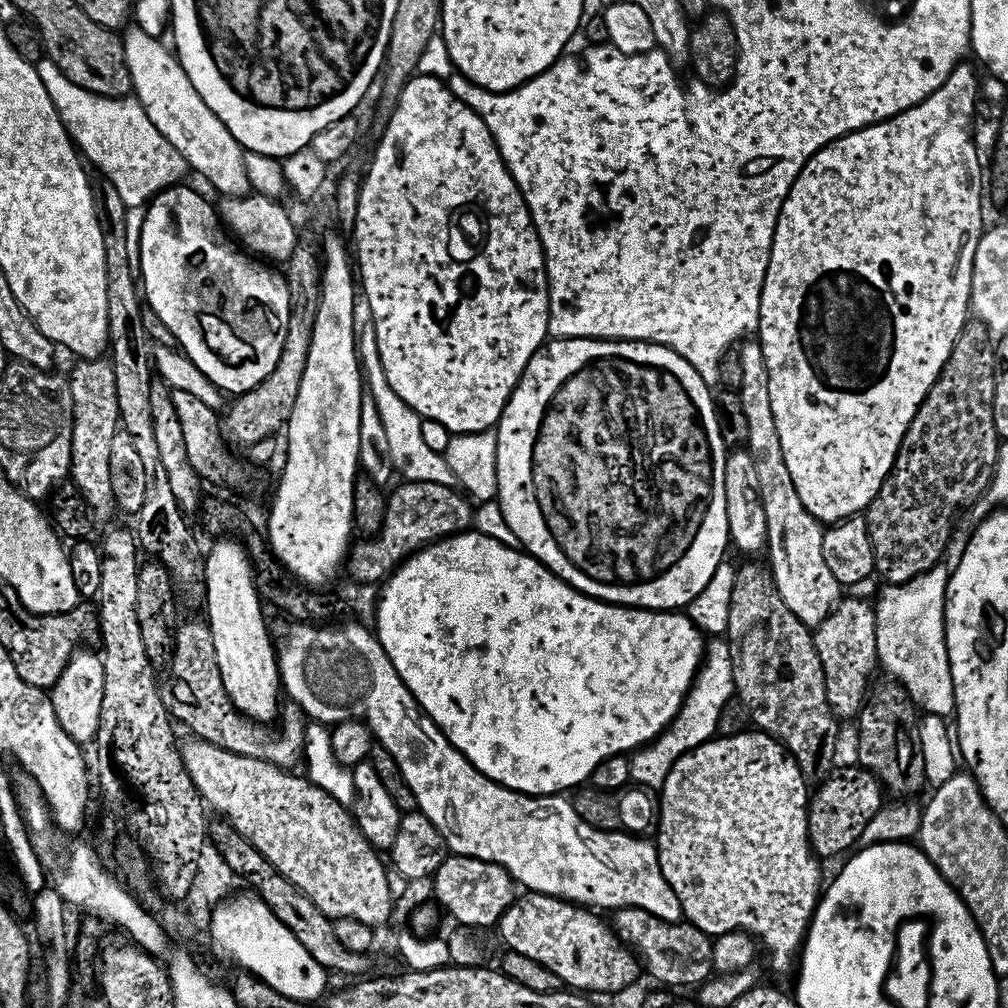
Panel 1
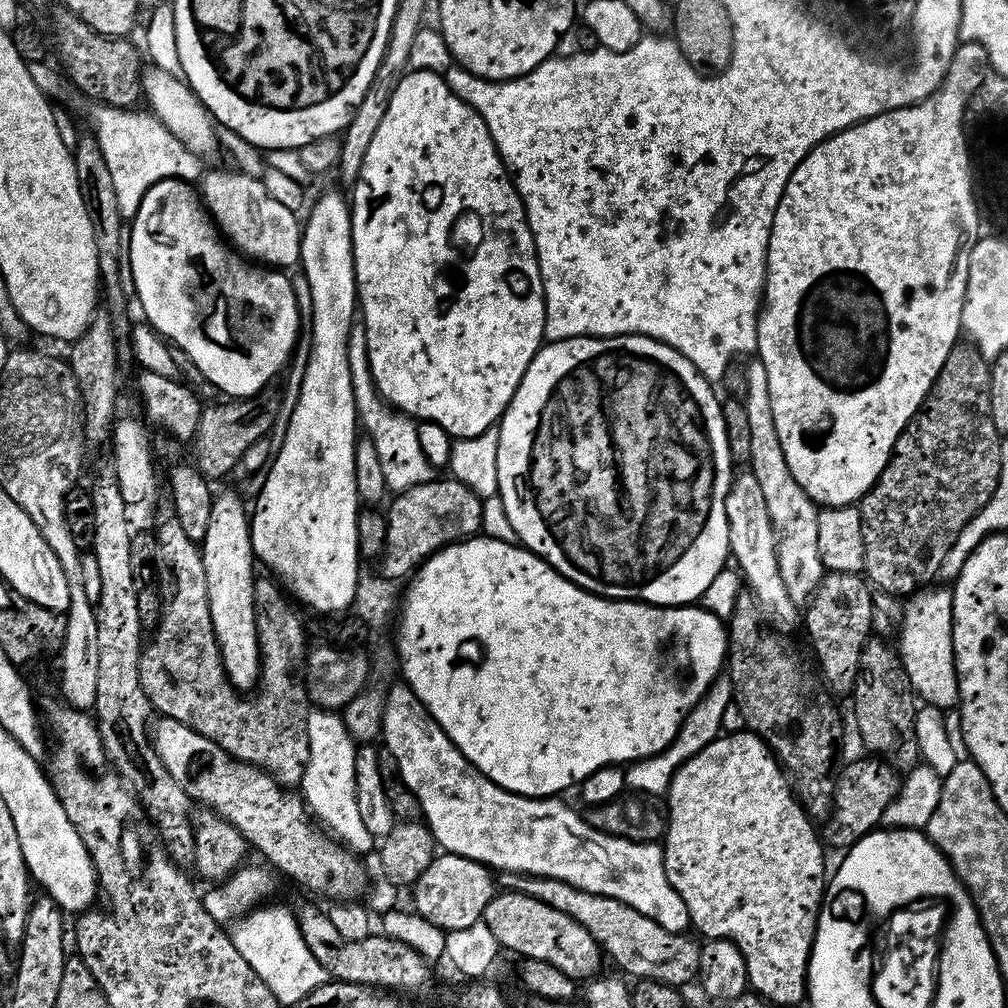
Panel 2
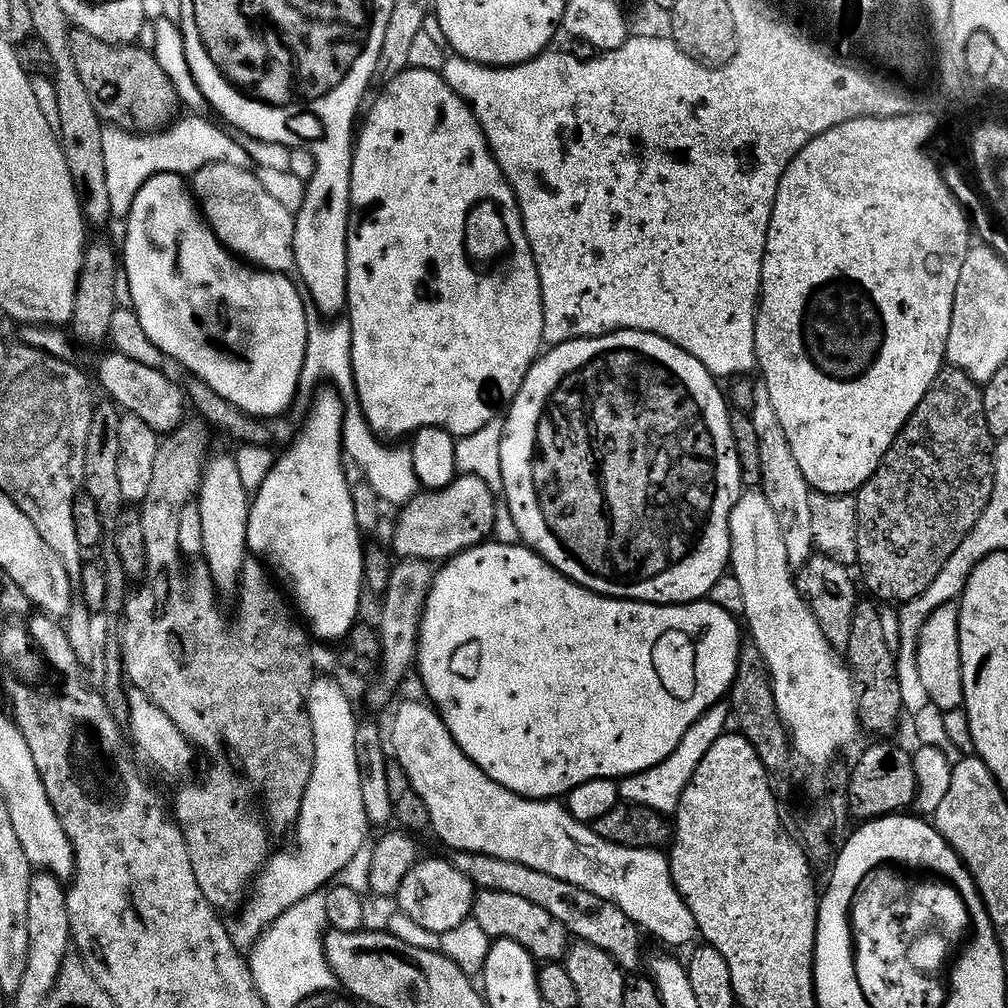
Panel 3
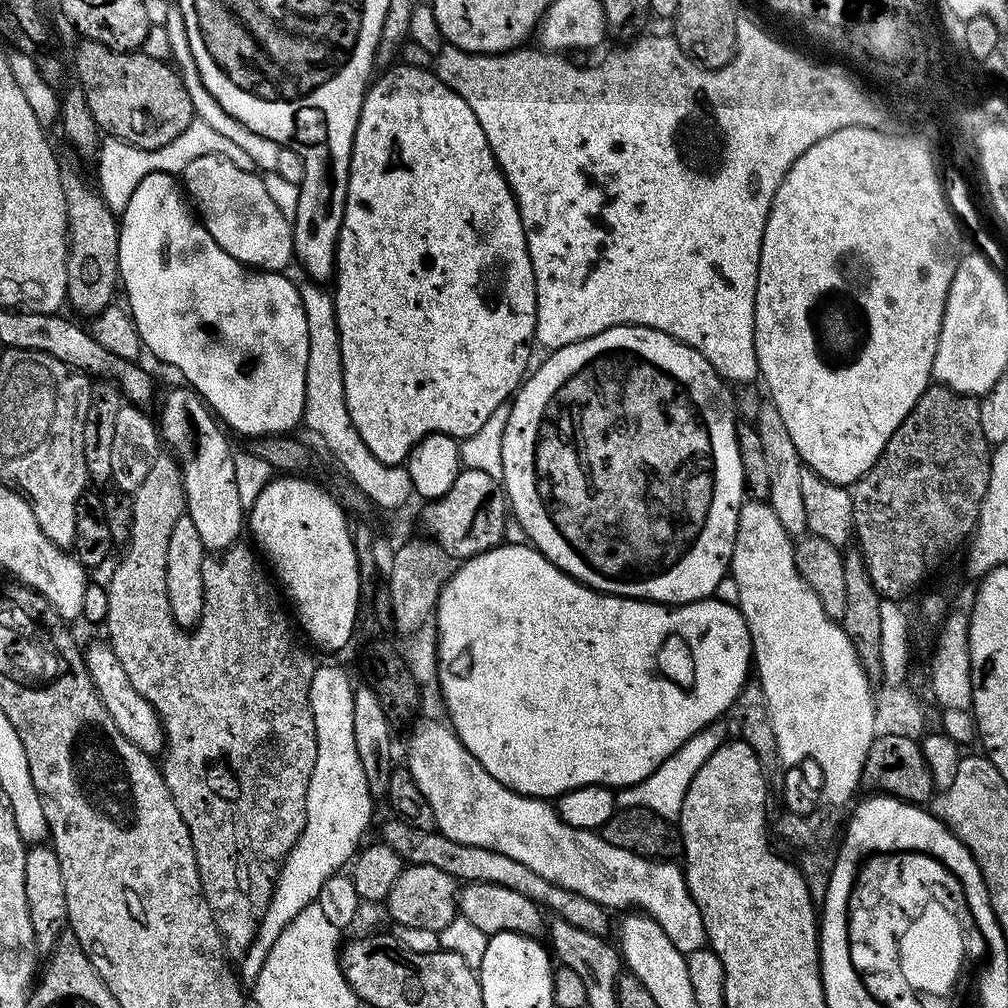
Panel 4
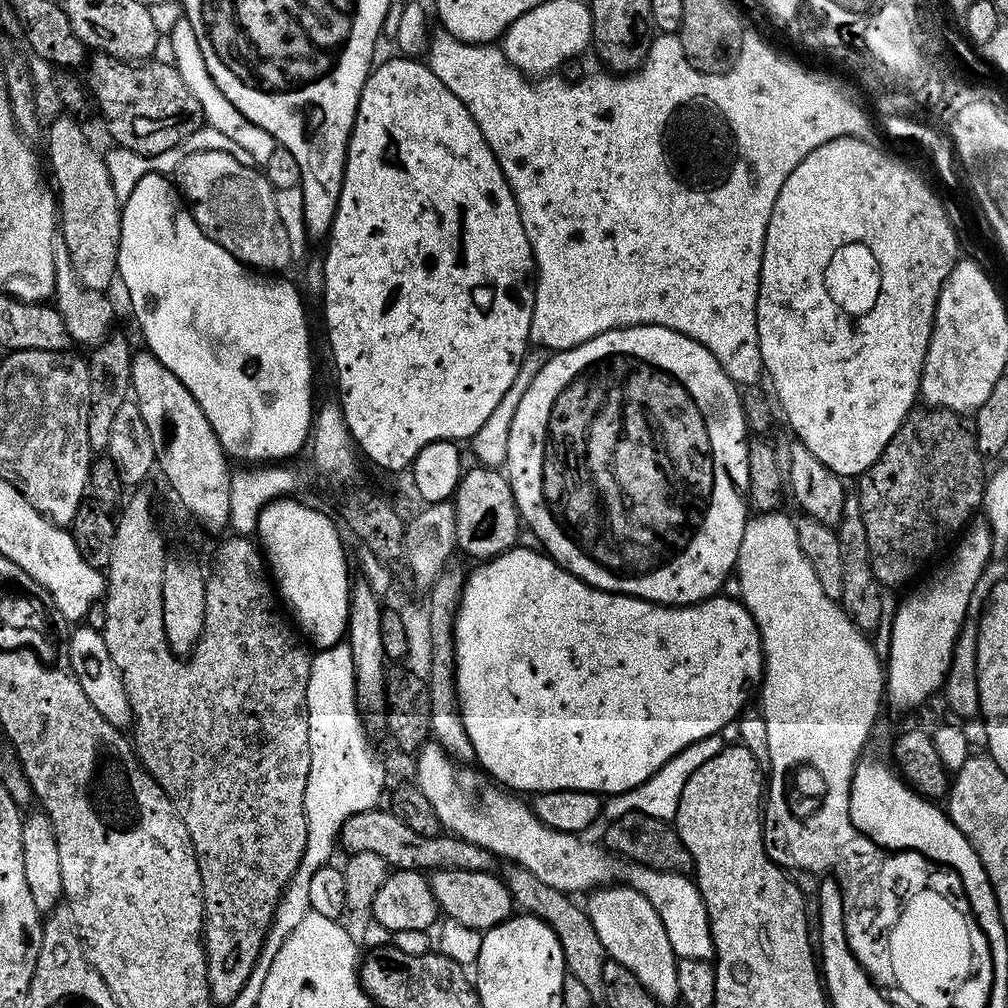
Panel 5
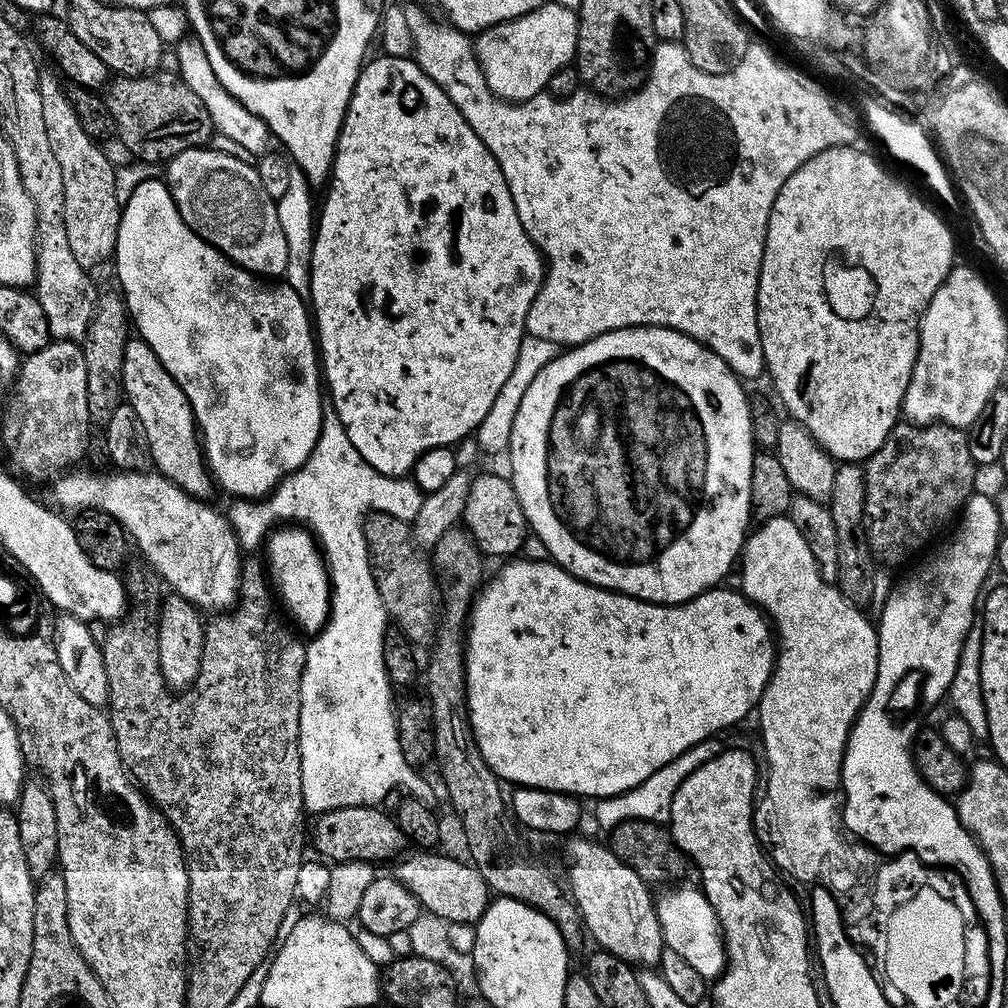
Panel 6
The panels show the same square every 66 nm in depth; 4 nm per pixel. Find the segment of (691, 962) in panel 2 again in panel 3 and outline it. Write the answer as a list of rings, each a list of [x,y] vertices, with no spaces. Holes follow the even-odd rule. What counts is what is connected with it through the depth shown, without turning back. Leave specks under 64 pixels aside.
[[[453,851],[450,859],[477,889],[527,898],[529,902],[534,902],[534,906],[542,906],[550,918],[558,918],[569,937],[584,940],[590,946],[598,946],[598,950],[606,950],[606,954],[610,954],[620,968],[639,969],[636,967],[640,964],[641,929],[629,920],[624,911],[614,906],[614,902],[598,898],[598,894],[590,894],[590,890],[574,886],[574,882],[554,878],[554,874],[546,874],[546,870],[534,870],[530,866],[522,866],[522,862],[510,862],[506,858],[494,858],[494,854]]]

